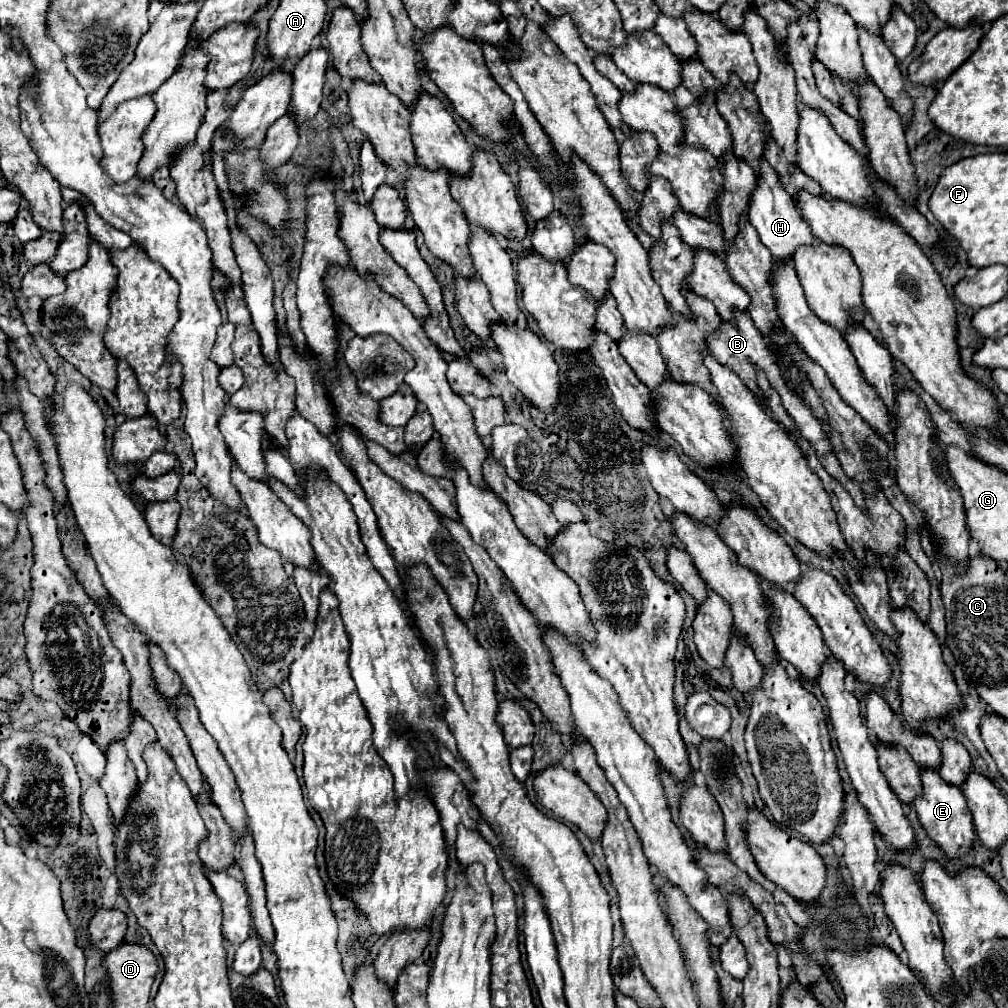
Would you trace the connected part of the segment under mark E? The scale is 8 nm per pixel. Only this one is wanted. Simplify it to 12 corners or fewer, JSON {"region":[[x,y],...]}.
{"region":[[921,768],[913,802],[921,826],[947,856],[971,848],[965,796]]}

